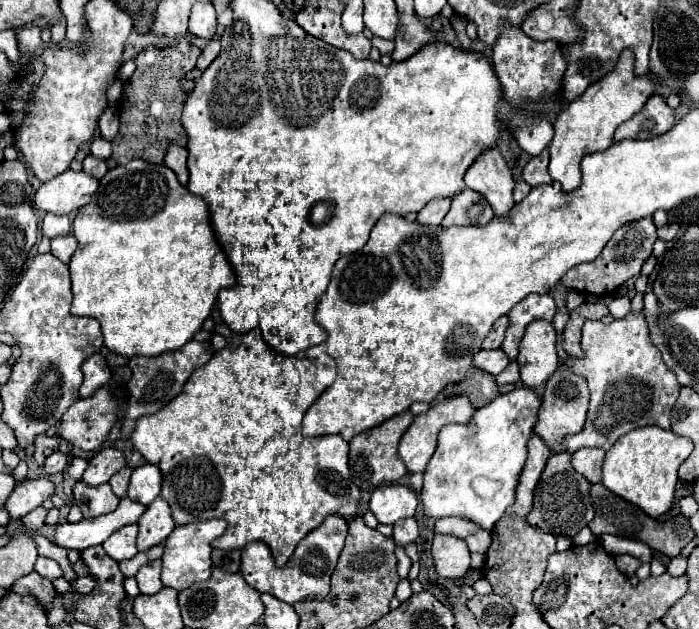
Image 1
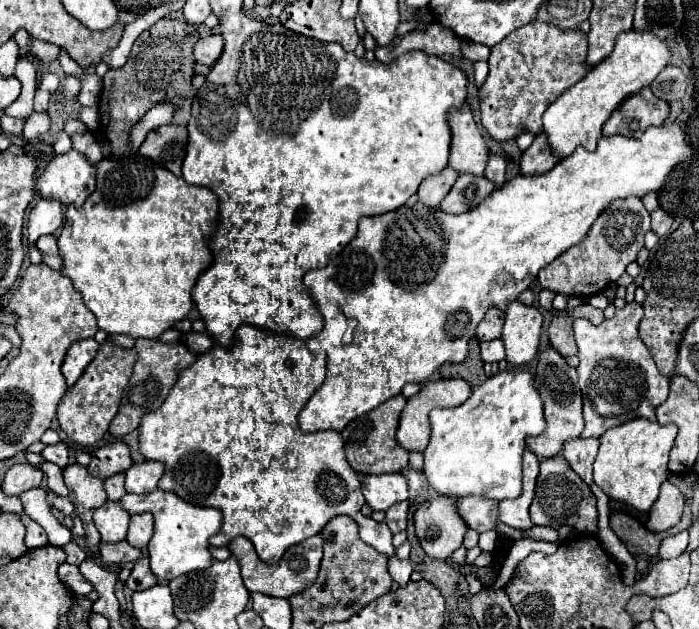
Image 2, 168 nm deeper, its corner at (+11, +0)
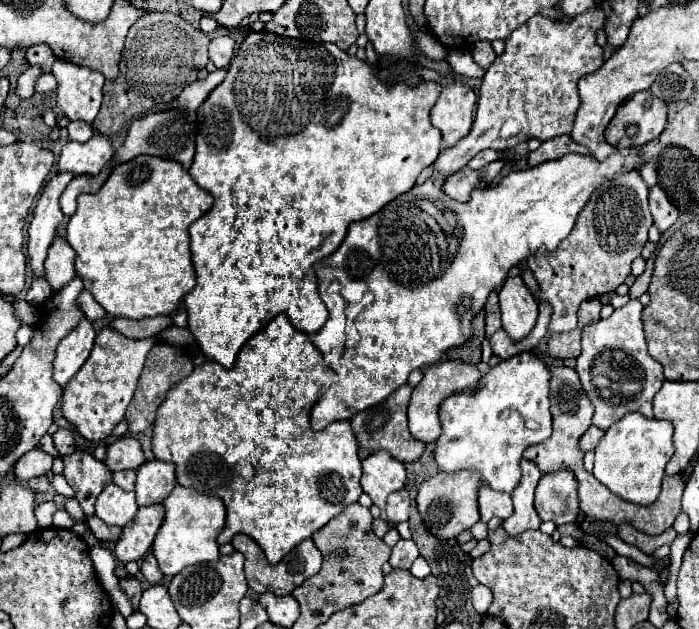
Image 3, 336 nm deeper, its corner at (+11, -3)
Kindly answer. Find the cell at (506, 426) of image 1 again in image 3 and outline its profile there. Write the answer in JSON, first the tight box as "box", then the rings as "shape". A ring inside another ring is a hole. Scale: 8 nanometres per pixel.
{"box":[435,351,551,493],"shape":[[[525,351],[491,367],[473,391],[447,397],[439,407],[443,427],[435,449],[439,469],[449,473],[479,469],[485,485],[513,493],[521,479],[519,461],[523,451],[551,435],[549,379],[551,371],[545,361]]]}

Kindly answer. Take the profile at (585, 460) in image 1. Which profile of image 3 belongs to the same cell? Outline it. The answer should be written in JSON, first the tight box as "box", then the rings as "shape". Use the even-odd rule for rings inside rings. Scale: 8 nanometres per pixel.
{"box":[581,425,603,451],"shape":[[[591,425],[587,431],[585,431],[585,435],[581,437],[581,449],[583,451],[591,451],[591,449],[595,449],[595,445],[599,443],[599,439],[603,437],[603,429],[597,429],[597,425]]]}

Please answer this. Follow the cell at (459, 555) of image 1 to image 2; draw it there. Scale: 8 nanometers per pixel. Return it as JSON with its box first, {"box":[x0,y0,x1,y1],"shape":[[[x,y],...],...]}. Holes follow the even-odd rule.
{"box":[415,496,465,560],"shape":[[[435,496],[415,512],[415,530],[421,548],[429,558],[449,560],[461,546],[465,522],[457,514],[453,498]]]}

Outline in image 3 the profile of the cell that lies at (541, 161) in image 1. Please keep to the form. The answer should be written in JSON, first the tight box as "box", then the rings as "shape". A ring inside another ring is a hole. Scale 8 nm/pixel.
{"box":[529,135,591,167],"shape":[[[561,135],[561,137],[553,137],[549,141],[543,141],[541,147],[537,151],[529,153],[529,167],[535,167],[539,163],[545,161],[553,161],[553,159],[561,159],[567,153],[579,153],[579,155],[591,155],[589,149],[585,149],[583,145],[577,145],[569,135]]]}

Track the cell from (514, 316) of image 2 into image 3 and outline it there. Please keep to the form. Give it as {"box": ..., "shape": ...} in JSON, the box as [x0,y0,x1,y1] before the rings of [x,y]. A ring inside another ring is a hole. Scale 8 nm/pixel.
{"box":[499,277,537,339],"shape":[[[507,277],[499,291],[503,329],[511,339],[527,337],[537,321],[537,299],[531,295],[521,277]]]}

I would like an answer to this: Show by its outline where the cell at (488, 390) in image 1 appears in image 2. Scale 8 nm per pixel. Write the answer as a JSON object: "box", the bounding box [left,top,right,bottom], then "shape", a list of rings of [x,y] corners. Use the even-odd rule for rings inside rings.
{"box":[439,338,485,388],"shape":[[[477,338],[469,342],[469,354],[461,364],[443,364],[439,372],[441,378],[453,378],[453,374],[457,374],[457,378],[465,378],[465,382],[469,382],[473,388],[481,386],[481,382],[485,382],[485,372],[483,372],[483,362],[479,358]]]}

